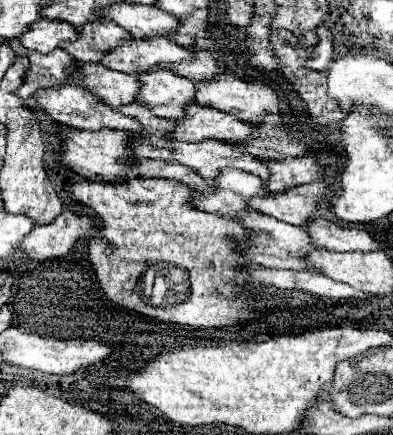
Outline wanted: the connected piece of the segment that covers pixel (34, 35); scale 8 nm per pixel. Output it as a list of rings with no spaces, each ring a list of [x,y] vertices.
[[[41,20],[41,22],[33,22],[31,28],[23,32],[19,36],[19,42],[25,48],[47,54],[55,50],[63,40],[73,40],[73,38],[75,38],[73,26],[65,22],[57,22],[57,20]]]

